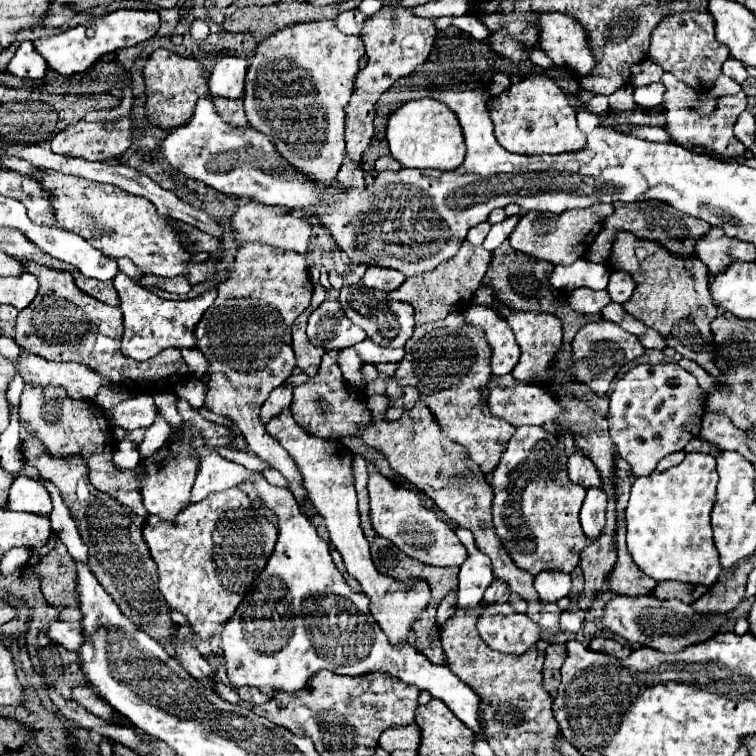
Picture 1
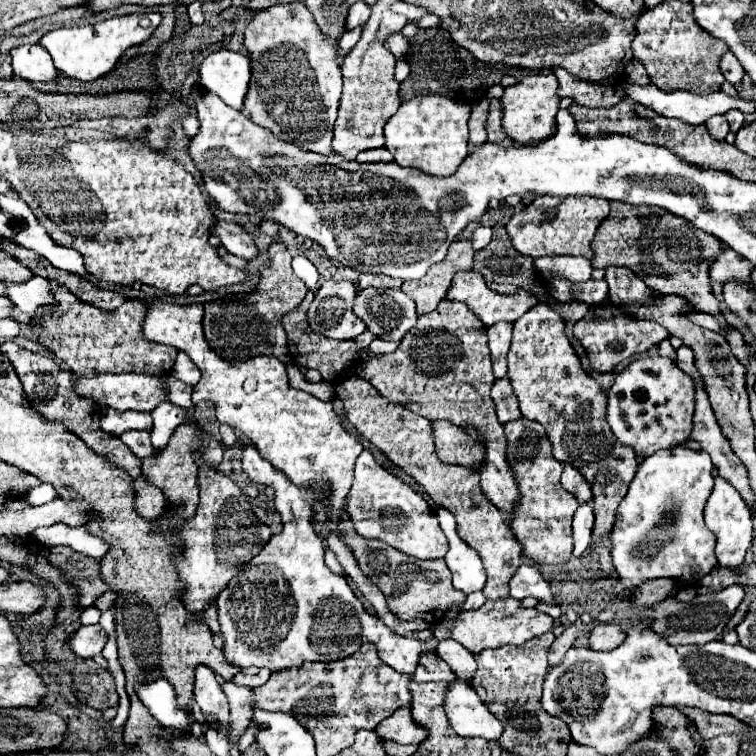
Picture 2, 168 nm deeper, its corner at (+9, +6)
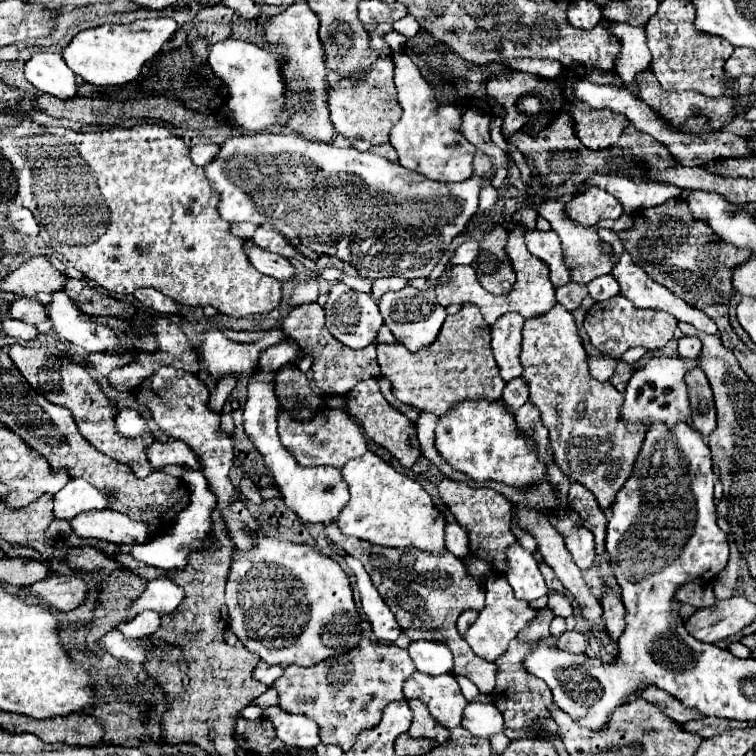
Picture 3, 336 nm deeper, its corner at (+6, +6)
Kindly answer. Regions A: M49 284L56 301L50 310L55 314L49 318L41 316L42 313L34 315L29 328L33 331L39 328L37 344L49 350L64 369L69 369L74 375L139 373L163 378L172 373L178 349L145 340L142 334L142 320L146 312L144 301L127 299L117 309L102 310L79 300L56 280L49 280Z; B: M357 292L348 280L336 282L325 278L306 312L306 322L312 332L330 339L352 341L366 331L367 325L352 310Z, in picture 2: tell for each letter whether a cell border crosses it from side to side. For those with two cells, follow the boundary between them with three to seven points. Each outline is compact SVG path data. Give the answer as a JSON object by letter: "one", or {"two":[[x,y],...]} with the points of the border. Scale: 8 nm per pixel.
{"A":"one","B":"one"}

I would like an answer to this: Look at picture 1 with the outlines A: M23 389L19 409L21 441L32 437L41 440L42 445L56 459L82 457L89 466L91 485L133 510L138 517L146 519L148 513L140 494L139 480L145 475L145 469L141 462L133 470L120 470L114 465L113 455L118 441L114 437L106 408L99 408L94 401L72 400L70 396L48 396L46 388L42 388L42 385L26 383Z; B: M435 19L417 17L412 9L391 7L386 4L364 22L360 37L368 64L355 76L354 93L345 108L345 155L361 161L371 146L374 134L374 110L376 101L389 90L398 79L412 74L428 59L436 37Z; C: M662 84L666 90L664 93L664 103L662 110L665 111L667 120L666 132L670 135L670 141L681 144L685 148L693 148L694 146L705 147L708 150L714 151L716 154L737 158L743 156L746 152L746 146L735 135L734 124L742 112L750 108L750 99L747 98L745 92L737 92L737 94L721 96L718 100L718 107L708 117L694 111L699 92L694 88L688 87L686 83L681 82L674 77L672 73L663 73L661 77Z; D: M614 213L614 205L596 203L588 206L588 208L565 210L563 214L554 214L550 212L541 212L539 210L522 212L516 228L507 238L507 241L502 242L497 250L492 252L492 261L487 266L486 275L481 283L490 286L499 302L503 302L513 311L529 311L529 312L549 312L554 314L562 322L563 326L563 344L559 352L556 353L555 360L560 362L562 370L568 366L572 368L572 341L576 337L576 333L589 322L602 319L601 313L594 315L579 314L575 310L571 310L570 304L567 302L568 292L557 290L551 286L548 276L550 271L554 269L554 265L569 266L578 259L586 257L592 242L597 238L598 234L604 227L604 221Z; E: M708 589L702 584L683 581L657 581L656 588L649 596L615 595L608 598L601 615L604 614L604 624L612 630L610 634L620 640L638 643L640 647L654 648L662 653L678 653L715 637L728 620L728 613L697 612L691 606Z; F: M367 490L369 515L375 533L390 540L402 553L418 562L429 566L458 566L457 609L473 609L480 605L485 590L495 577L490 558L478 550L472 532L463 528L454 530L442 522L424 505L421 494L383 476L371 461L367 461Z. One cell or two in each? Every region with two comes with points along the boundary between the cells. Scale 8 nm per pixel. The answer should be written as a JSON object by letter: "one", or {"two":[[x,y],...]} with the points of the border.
{"A":"one","B":"one","C":"one","D":{"two":[[508,240],[516,250],[529,254],[532,257],[549,261],[553,265]]},"E":{"two":[[651,595],[660,599],[676,598],[690,605]]},"F":{"two":[[455,530],[455,535],[466,551],[465,559],[459,567]]}}

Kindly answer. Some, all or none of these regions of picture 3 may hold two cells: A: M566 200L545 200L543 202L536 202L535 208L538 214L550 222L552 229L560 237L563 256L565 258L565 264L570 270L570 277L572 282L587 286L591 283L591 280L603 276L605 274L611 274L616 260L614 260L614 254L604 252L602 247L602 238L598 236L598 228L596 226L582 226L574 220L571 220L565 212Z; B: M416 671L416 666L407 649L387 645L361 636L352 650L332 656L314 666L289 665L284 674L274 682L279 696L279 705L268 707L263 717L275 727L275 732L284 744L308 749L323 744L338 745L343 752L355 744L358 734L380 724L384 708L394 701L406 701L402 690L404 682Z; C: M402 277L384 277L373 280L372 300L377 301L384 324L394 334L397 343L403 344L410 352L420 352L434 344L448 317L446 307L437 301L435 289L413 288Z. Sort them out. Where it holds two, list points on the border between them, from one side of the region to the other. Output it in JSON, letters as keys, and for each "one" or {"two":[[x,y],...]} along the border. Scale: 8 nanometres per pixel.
{"A":"one","B":{"two":[[278,706],[289,713],[299,713],[311,717],[319,725],[318,733],[321,741]]},"C":{"two":[[407,285],[397,291],[387,291],[378,301]]}}

